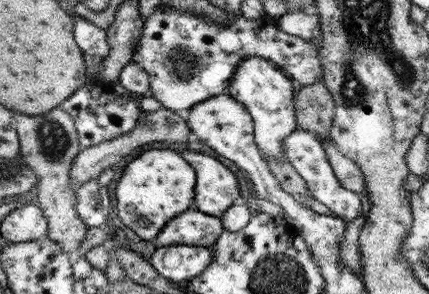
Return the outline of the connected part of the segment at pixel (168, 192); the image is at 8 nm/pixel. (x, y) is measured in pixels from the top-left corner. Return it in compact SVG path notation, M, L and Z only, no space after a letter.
M153 149L141 153L119 175L121 179L115 189L119 219L141 239L151 244L171 220L193 207L191 203L195 199L197 175L197 170L193 167L189 167L189 163L171 149Z

